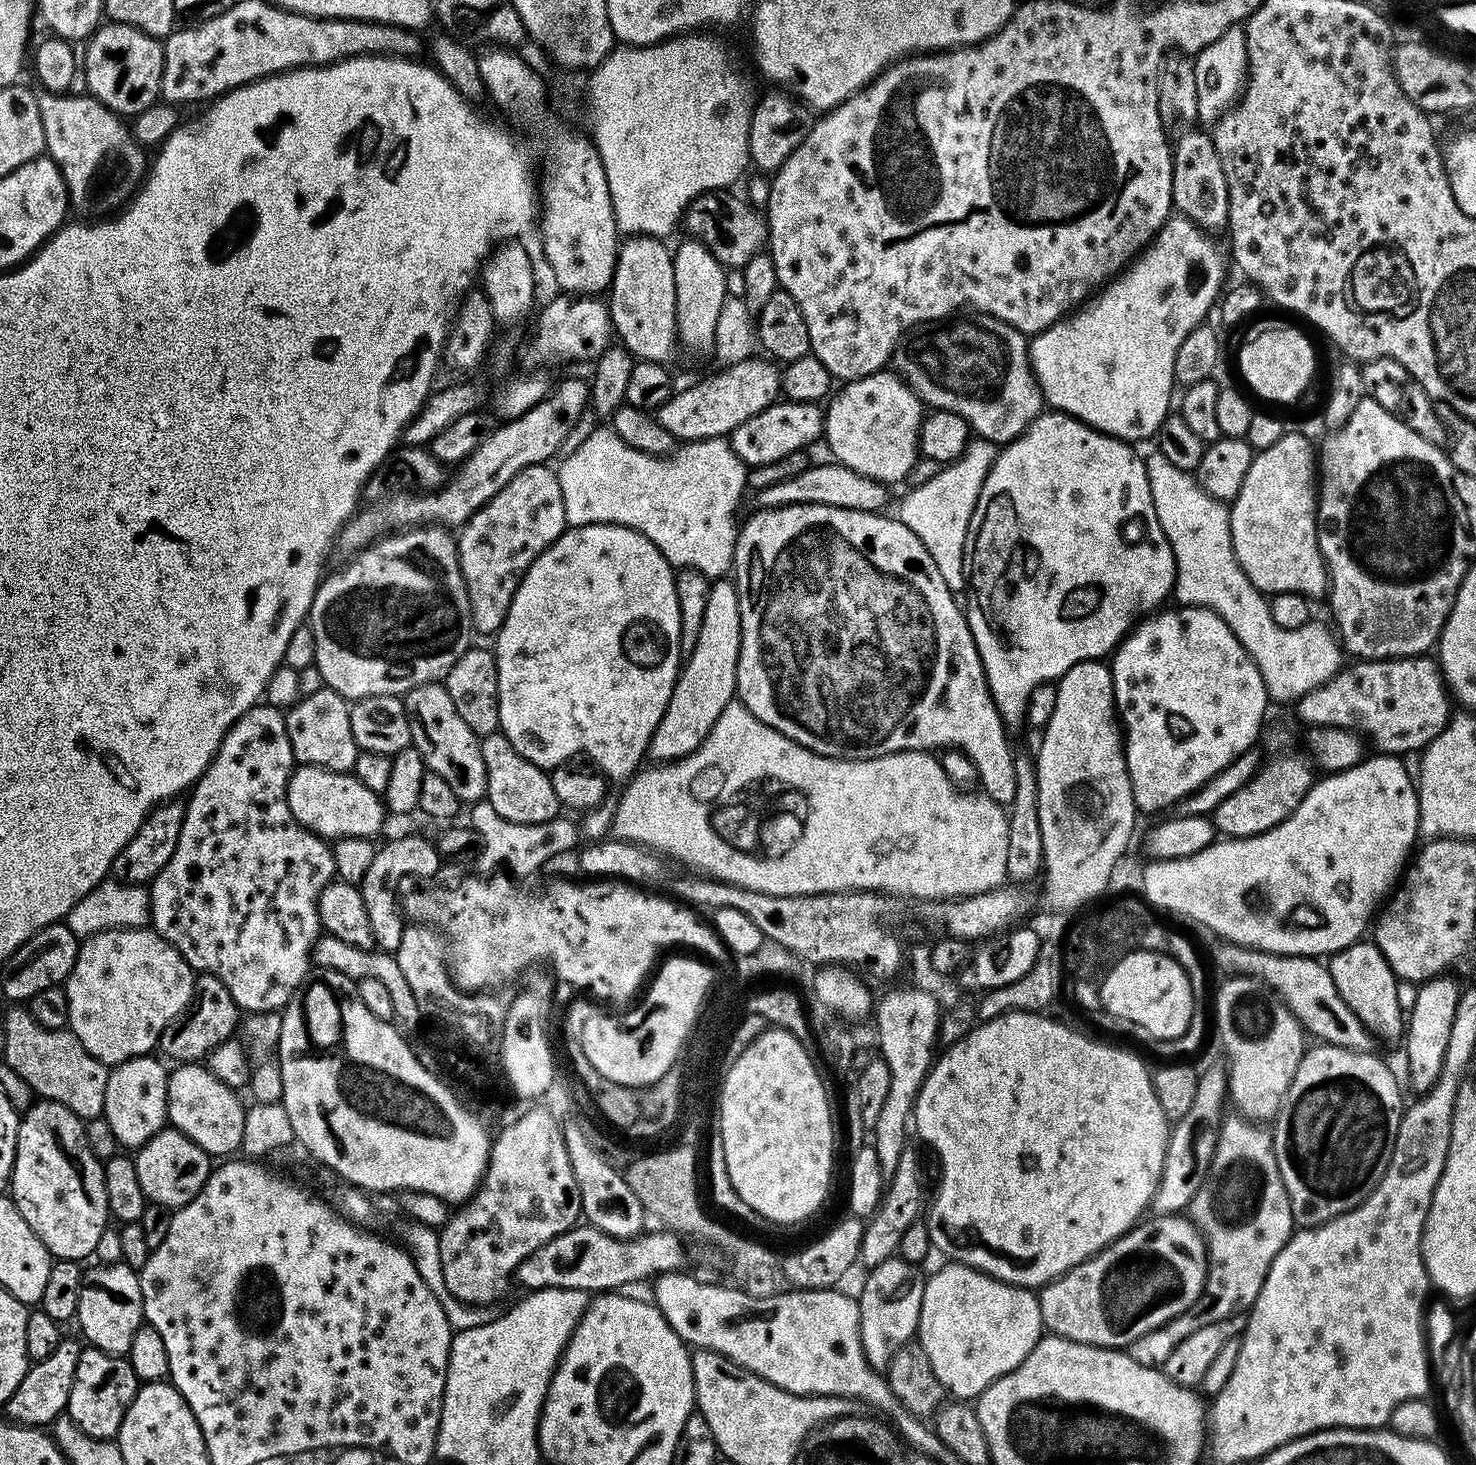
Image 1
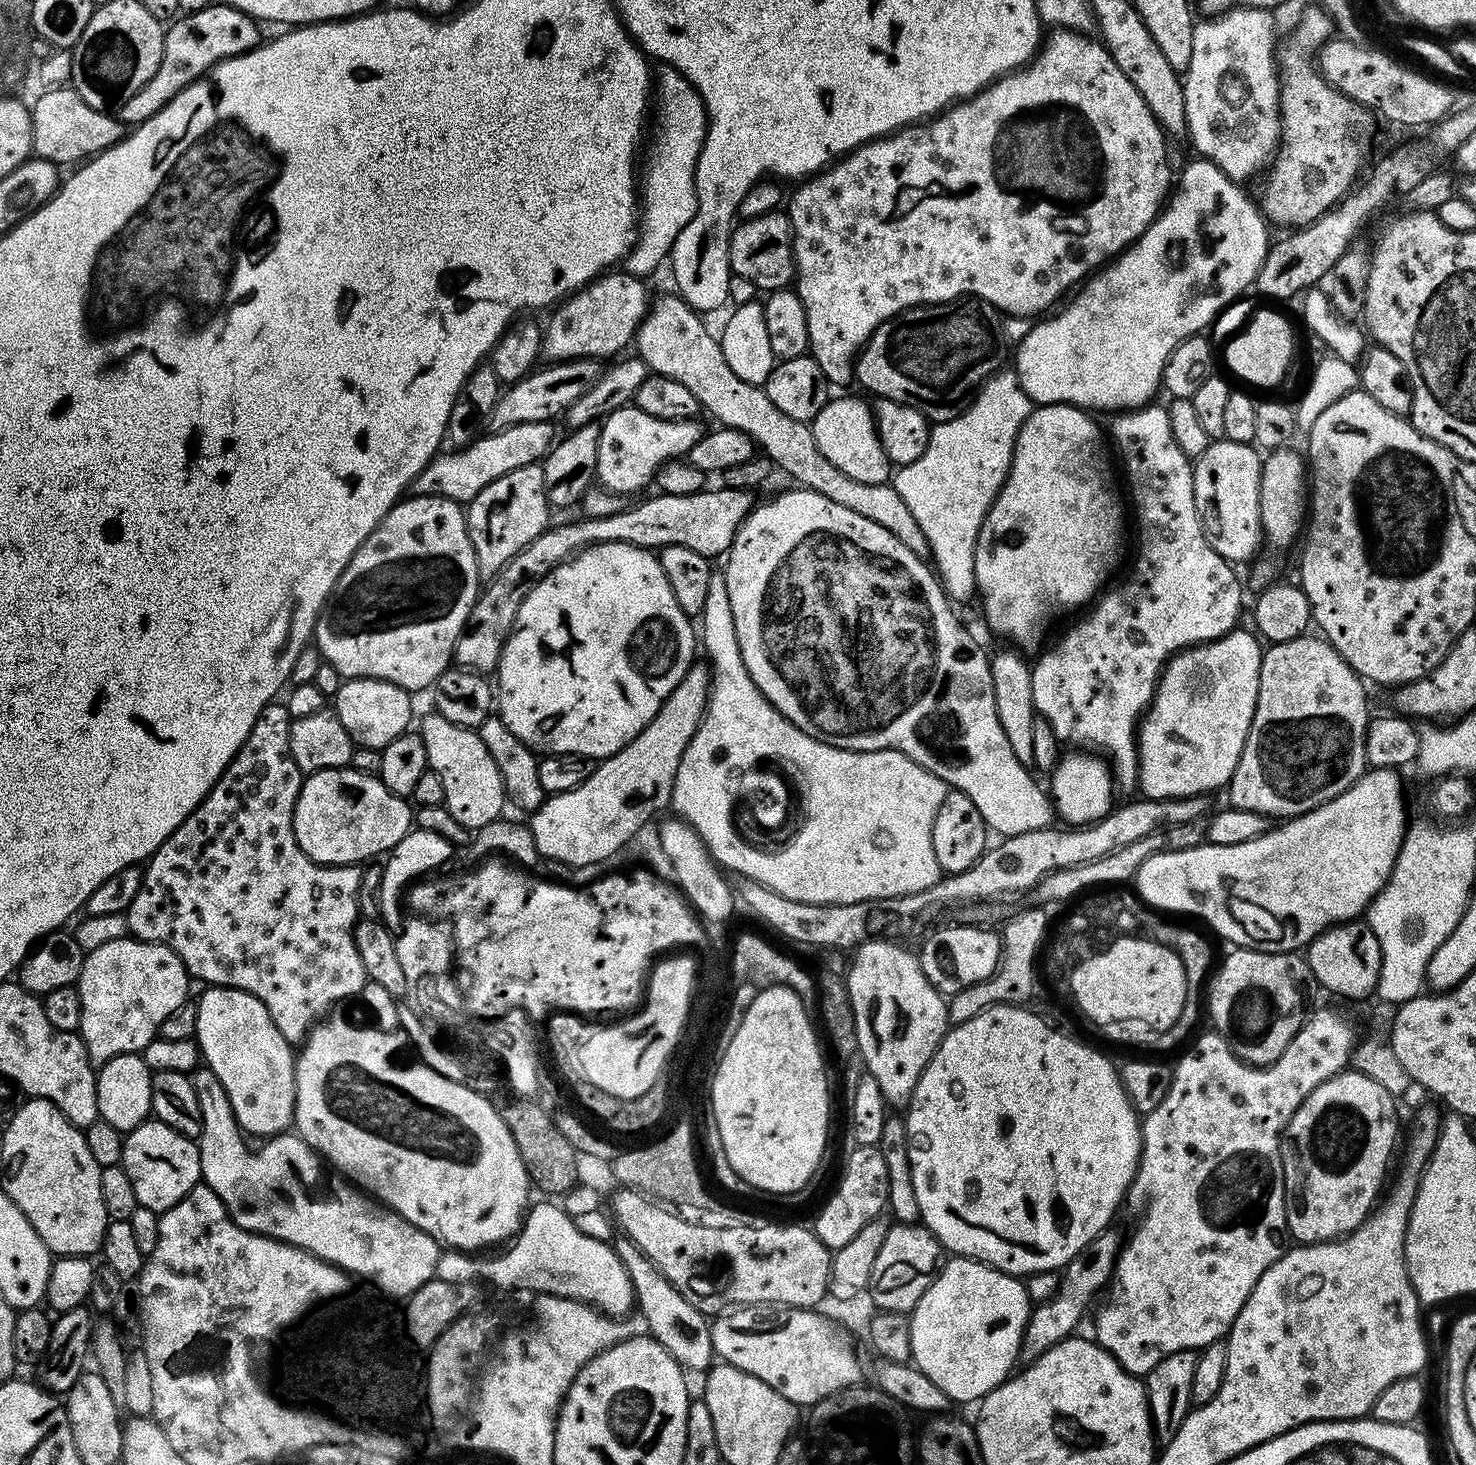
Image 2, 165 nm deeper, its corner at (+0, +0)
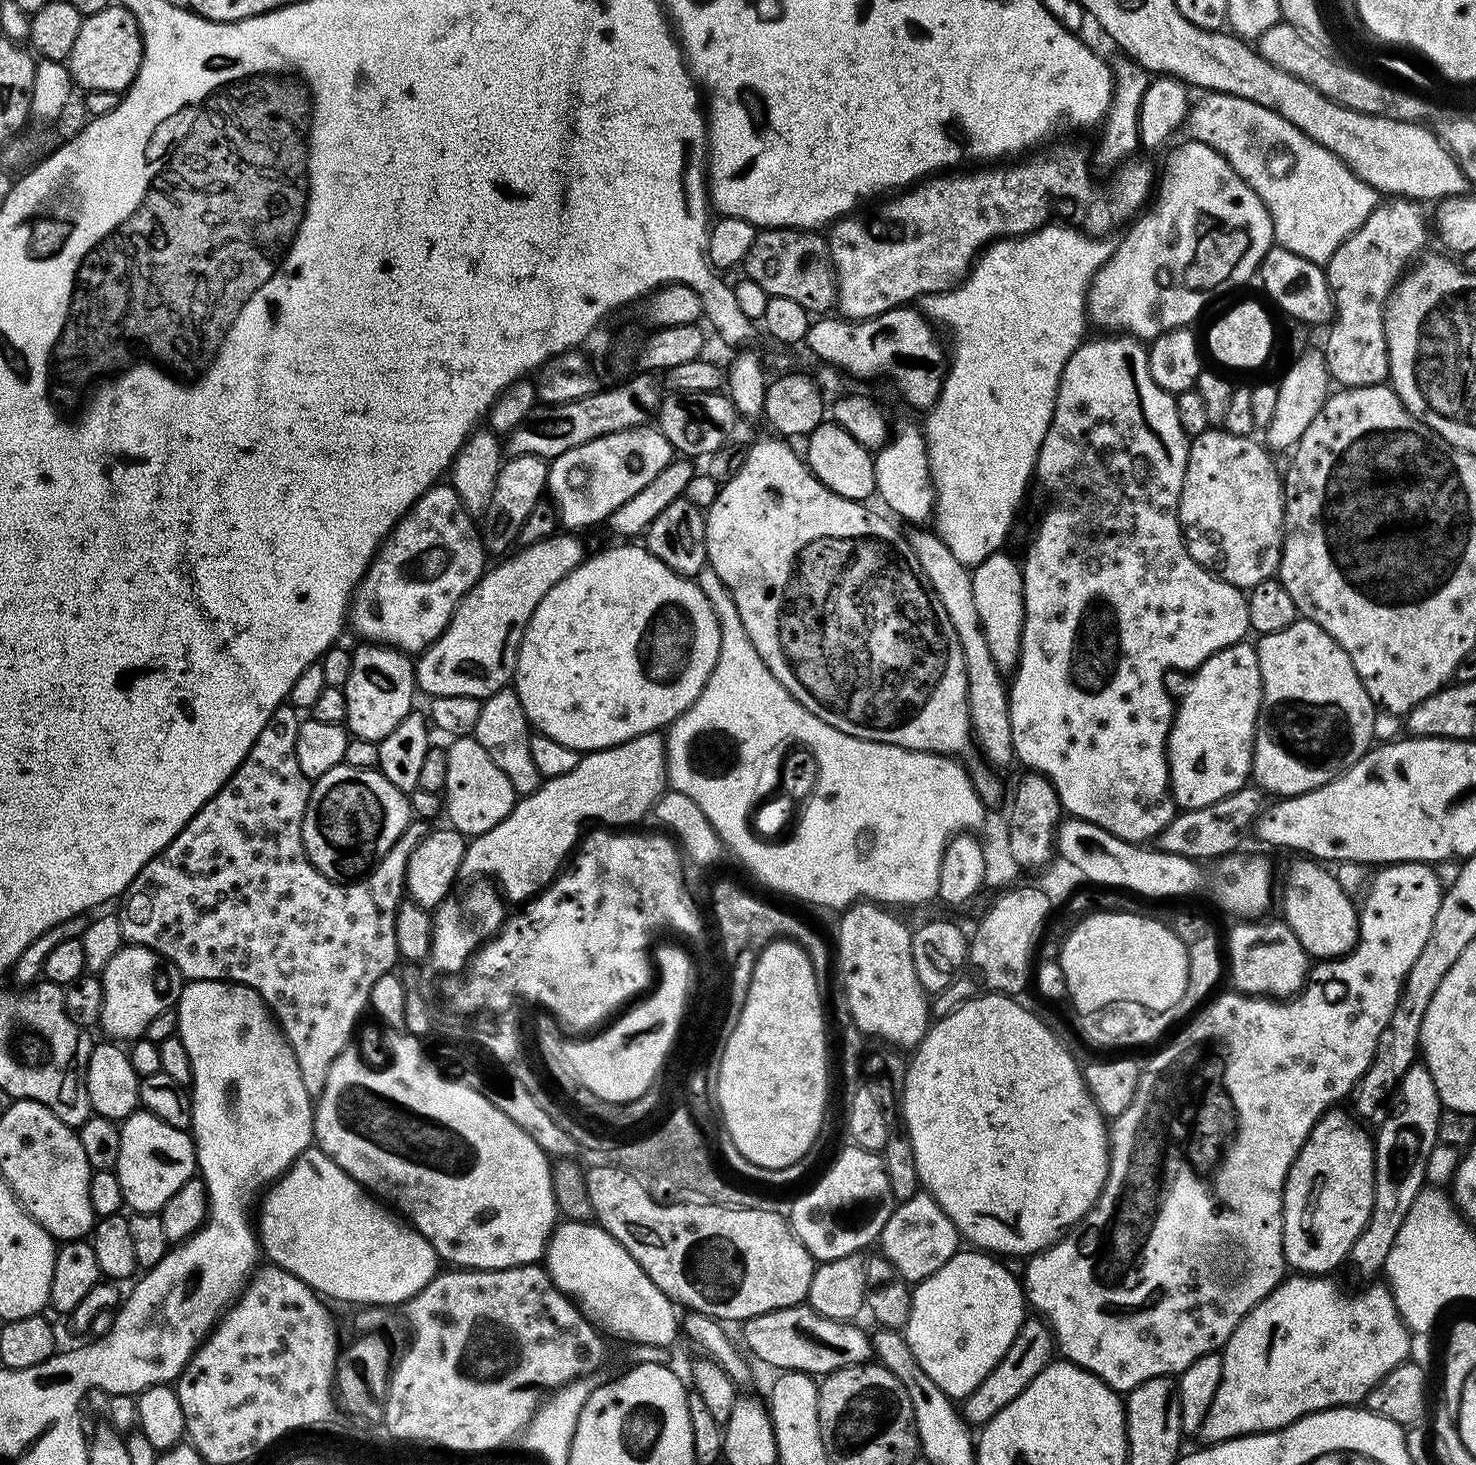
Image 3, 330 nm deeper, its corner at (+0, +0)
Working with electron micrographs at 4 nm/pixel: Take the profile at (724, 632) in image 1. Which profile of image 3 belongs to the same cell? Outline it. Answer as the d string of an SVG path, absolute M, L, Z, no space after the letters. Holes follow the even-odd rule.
M647 732L613 748L601 748L598 752L581 755L578 766L574 766L570 774L562 774L553 780L545 779L539 790L517 799L510 814L502 818L498 826L494 826L486 834L471 837L464 849L460 876L491 878L509 901L527 901L543 892L556 879L562 865L581 839L580 823L583 820L596 820L592 822L603 822L608 826L636 826L647 812L649 815L653 811L656 800L665 791L666 740L660 732Z

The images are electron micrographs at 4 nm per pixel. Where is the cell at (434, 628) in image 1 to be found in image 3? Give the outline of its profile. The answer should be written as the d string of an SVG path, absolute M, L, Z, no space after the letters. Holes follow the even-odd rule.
M440 482L428 489L424 495L417 498L412 509L400 521L392 527L392 533L389 534L387 540L380 546L380 551L375 560L372 561L367 572L364 573L363 579L360 580L359 587L356 588L350 605L350 628L353 628L358 635L364 636L365 641L390 648L399 648L401 652L409 654L419 654L424 649L438 639L442 634L442 630L446 630L446 626L450 622L450 618L454 614L454 610L460 604L460 599L475 586L480 577L486 571L486 563L484 564L484 556L486 557L486 549L481 533L478 531L477 521L472 513L464 508L464 504L458 498L458 494L452 488L451 483Z

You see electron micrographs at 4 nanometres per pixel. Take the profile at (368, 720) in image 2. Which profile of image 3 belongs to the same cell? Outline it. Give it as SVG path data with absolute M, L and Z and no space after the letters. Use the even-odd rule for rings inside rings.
M371 642L361 645L360 649L352 652L350 678L346 678L343 686L346 694L346 727L352 736L379 742L413 711L412 699L418 696L416 669L413 657L399 648Z

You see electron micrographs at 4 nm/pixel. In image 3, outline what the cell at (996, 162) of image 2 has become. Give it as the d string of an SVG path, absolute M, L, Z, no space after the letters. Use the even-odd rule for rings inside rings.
M1055 144L1051 145L1052 152L1036 150L1003 166L980 166L977 167L980 168L977 172L956 170L951 174L933 175L885 199L880 213L869 224L859 220L859 215L856 214L835 221L827 229L826 239L828 253L832 255L832 265L836 271L835 307L840 308L839 315L850 320L868 320L891 308L907 305L912 299L915 301L934 292L946 292L968 275L977 255L989 244L1010 236L1024 236L1037 228L1043 228L1053 219L1052 212L1064 212L1067 208L1073 208L1080 215L1079 223L1083 231L1089 236L1100 238L1108 234L1104 232L1110 231L1116 220L1124 220L1132 215L1135 217L1145 207L1154 188L1150 165L1143 164L1140 158L1121 163L1118 168L1120 177L1116 180L1111 200L1106 193L1092 189L1087 154L1072 144Z

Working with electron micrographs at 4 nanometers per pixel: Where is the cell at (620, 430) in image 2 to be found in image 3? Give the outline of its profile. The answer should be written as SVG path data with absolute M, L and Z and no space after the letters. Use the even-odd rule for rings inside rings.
M645 426L643 428L631 428L622 430L618 434L606 434L602 438L594 438L590 442L582 442L582 446L574 446L574 450L566 450L566 454L555 457L548 466L547 495L552 495L551 503L554 511L559 516L559 523L568 530L580 530L576 528L588 528L591 524L603 525L608 516L622 502L630 502L642 486L648 485L674 458L674 450L668 439L660 433L659 427Z

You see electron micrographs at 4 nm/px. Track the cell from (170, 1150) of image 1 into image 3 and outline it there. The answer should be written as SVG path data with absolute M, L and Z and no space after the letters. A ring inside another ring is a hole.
M137 1110L120 1124L122 1150L118 1153L115 1174L122 1182L125 1205L132 1212L159 1213L182 1190L187 1180L197 1175L196 1145L188 1132L166 1126L162 1118Z

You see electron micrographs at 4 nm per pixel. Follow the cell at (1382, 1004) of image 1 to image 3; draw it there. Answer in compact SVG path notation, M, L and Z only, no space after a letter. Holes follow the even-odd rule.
M1296 858L1284 872L1284 893L1278 900L1284 903L1282 919L1294 930L1298 942L1306 949L1309 957L1317 961L1335 960L1352 951L1360 937L1360 914L1353 897L1336 880L1323 863L1312 858Z

